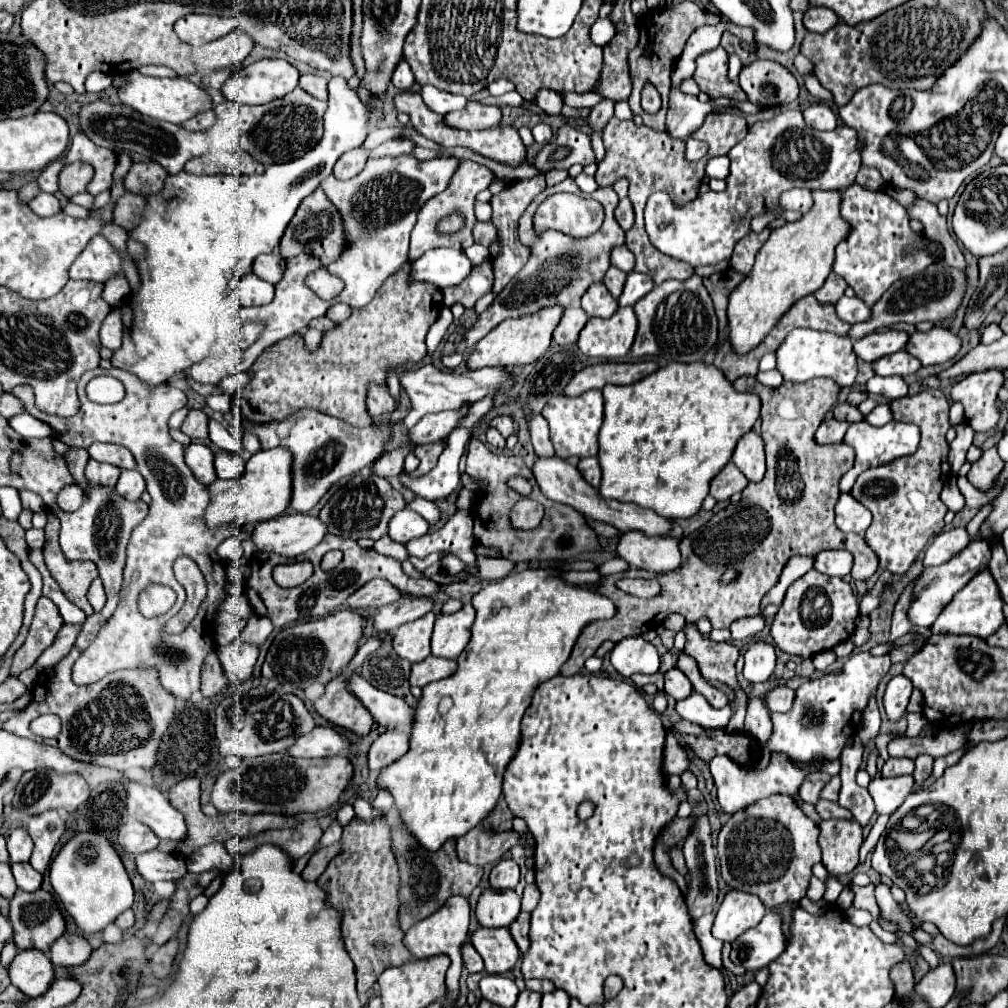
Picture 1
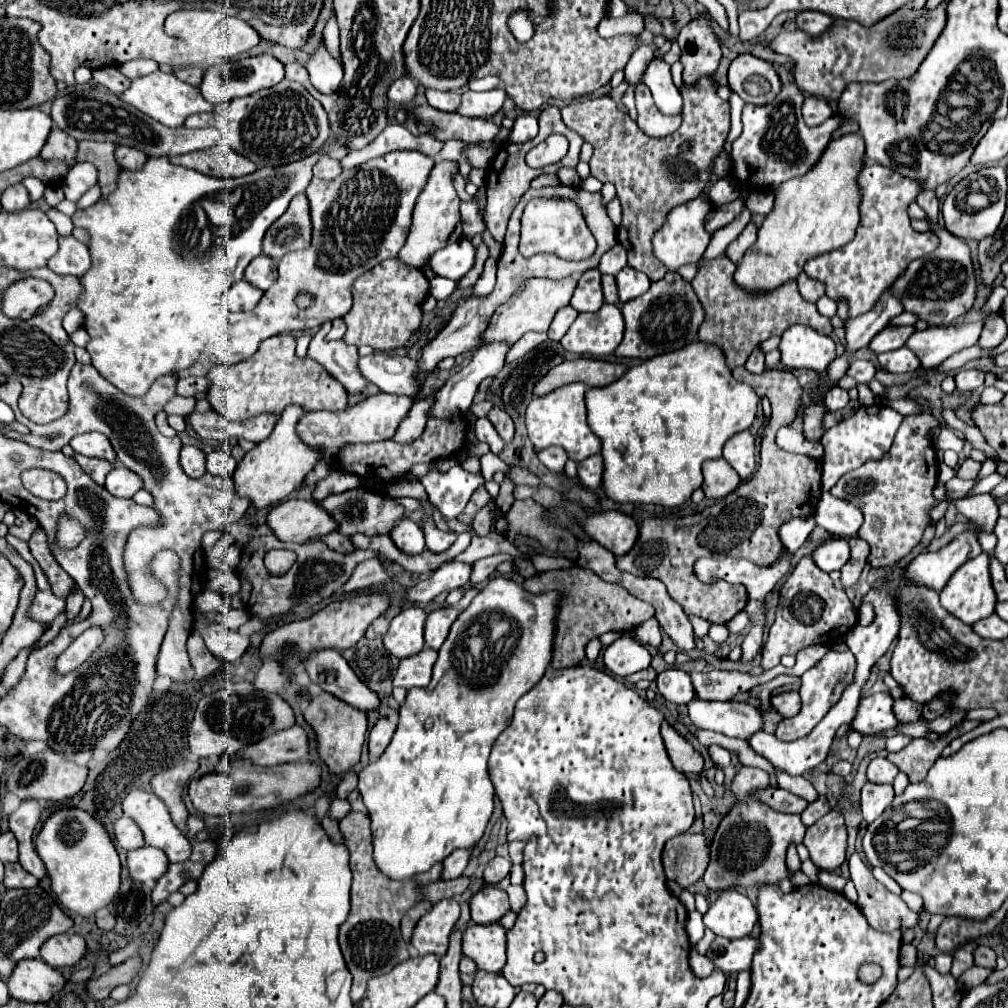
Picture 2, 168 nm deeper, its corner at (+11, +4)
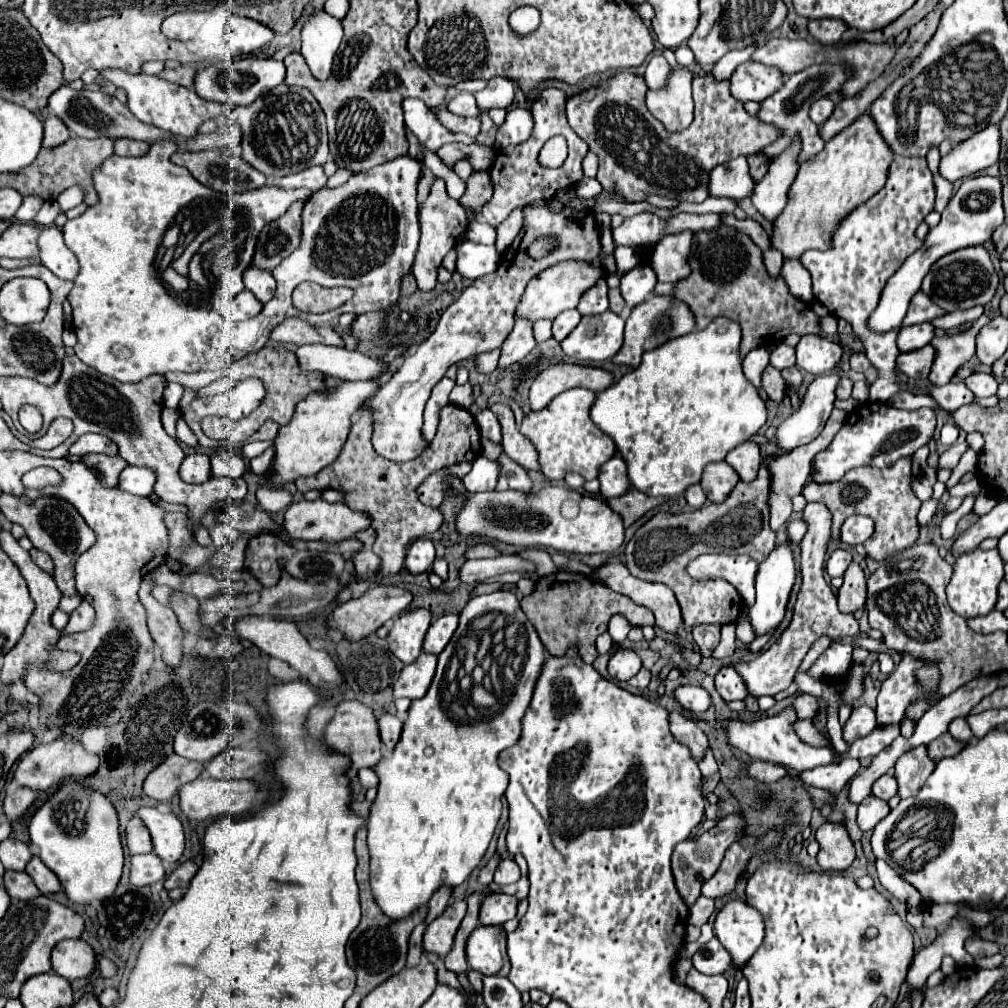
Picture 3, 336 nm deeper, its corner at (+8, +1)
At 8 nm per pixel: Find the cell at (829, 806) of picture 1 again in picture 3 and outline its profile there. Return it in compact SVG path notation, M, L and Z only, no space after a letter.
M734 812L734 814L728 814L728 816L720 818L720 822L714 828L706 830L702 836L688 838L686 842L678 842L678 846L672 852L672 872L674 872L676 888L678 888L682 900L688 906L694 904L694 900L700 896L702 884L718 870L726 848L736 840L738 832L742 832L746 828L746 822L748 820L746 820L746 816L742 812Z

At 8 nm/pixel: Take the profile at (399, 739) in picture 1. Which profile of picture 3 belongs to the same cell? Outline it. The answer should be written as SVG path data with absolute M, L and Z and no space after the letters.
M384 714L384 716L380 716L378 726L380 726L380 738L384 744L384 750L392 752L400 738L400 732L402 732L402 720L394 714Z

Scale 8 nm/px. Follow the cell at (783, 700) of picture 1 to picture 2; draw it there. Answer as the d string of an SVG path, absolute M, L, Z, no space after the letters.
M783 691L783 693L771 697L771 705L783 717L795 717L801 709L801 699L799 699L797 691Z

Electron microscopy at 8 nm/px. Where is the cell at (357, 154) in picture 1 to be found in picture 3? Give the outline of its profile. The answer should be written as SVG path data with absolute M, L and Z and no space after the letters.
M312 166L312 168L306 168L298 174L290 174L290 176L284 176L284 178L278 178L276 184L280 188L308 188L308 190L320 190L326 186L326 174L324 174L324 168L322 166Z

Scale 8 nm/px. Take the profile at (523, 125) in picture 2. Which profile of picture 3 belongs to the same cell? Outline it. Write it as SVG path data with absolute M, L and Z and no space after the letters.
M514 108L508 112L506 122L498 128L496 134L496 148L506 148L510 144L520 144L526 142L526 138L530 138L534 130L534 120L530 110L526 108Z

